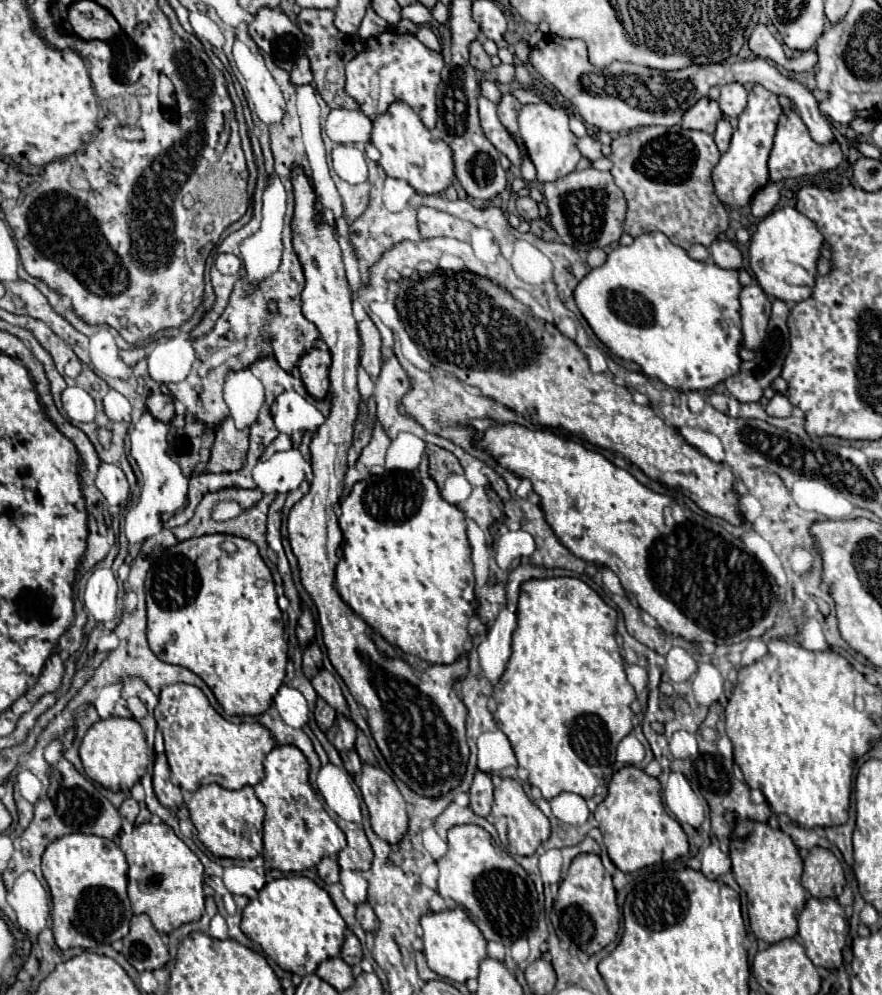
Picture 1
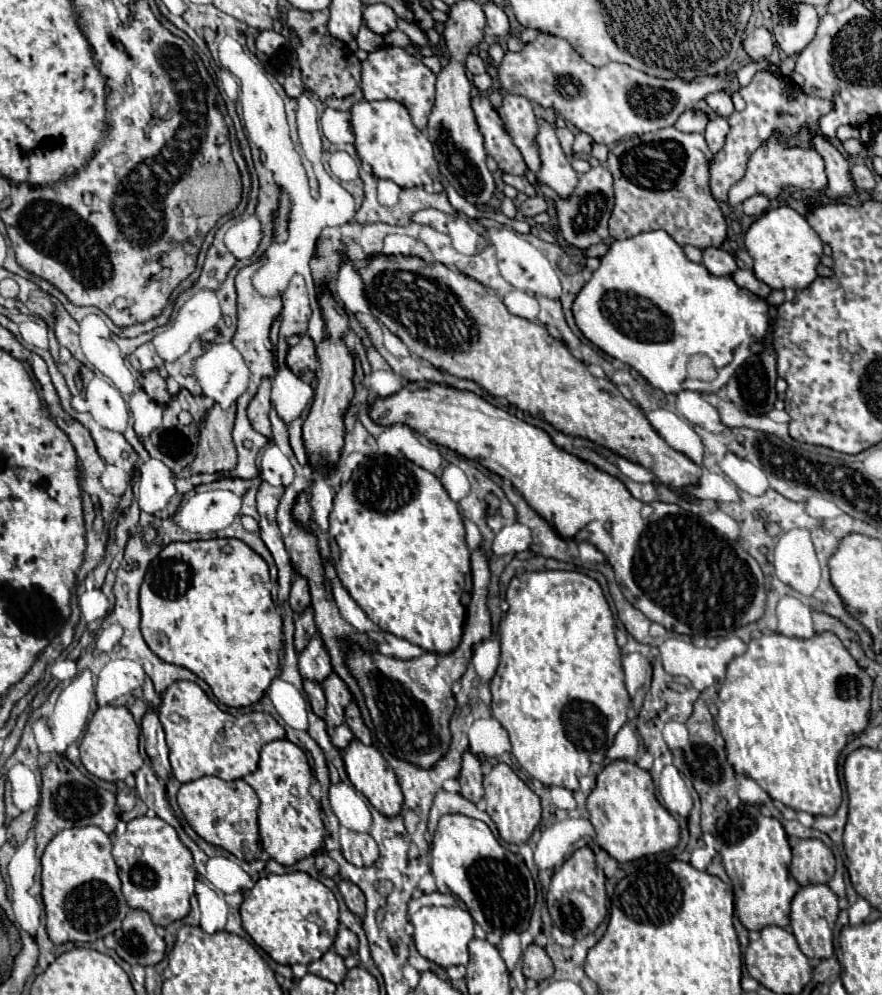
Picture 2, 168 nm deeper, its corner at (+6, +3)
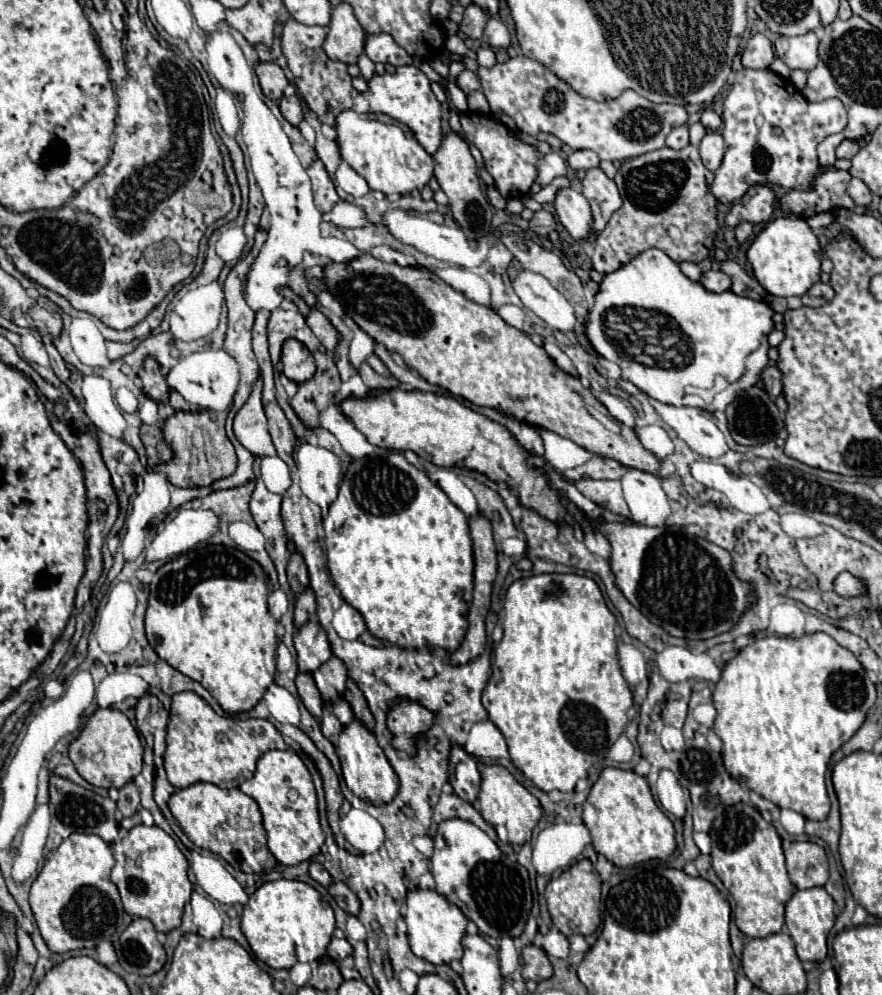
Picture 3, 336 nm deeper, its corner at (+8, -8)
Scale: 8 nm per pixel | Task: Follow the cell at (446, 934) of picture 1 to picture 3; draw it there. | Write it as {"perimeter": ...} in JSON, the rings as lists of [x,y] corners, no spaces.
{"perimeter":[[[431,889],[409,891],[407,901],[405,901],[405,921],[407,921],[407,937],[409,937],[411,951],[417,957],[433,965],[449,965],[451,961],[463,957],[461,941],[465,935],[467,919],[453,903],[449,903],[437,891],[431,891]]]}

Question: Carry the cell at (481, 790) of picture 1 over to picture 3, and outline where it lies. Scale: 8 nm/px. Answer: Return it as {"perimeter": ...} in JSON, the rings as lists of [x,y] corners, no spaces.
{"perimeter":[[[455,745],[451,749],[451,769],[453,769],[451,785],[455,795],[459,795],[467,803],[475,803],[479,795],[479,783],[481,783],[481,775],[477,771],[475,759],[467,755],[463,747]]]}

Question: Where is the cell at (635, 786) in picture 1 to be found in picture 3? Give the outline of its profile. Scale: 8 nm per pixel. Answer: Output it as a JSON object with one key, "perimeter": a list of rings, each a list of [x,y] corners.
{"perimeter":[[[607,767],[599,775],[599,779],[595,781],[589,797],[583,803],[583,823],[587,825],[587,829],[593,837],[593,849],[597,853],[605,855],[615,867],[629,867],[629,865],[643,863],[643,861],[649,861],[649,859],[667,859],[677,847],[673,823],[655,805],[655,799],[651,795],[647,779],[637,775],[635,771],[623,771],[623,769]]]}

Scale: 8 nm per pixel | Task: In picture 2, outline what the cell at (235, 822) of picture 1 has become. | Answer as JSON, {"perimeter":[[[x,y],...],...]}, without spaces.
{"perimeter":[[[203,776],[179,788],[177,804],[183,810],[189,826],[207,842],[225,848],[227,852],[245,862],[255,862],[261,858],[263,848],[259,842],[257,828],[259,798],[245,780],[225,782],[217,776]]]}

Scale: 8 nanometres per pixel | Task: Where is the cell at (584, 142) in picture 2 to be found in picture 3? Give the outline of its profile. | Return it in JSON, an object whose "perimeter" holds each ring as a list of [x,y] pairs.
{"perimeter":[[[579,149],[579,151],[571,151],[571,155],[567,157],[567,163],[571,165],[571,169],[591,169],[599,165],[599,157],[595,151],[589,149]]]}

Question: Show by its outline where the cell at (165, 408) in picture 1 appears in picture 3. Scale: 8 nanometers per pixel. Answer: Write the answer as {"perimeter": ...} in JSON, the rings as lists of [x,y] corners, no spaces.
{"perimeter":[[[147,359],[143,369],[139,371],[139,379],[143,385],[143,393],[151,395],[157,403],[167,403],[169,399],[169,387],[165,383],[165,377],[159,371],[159,365],[155,359]]]}

